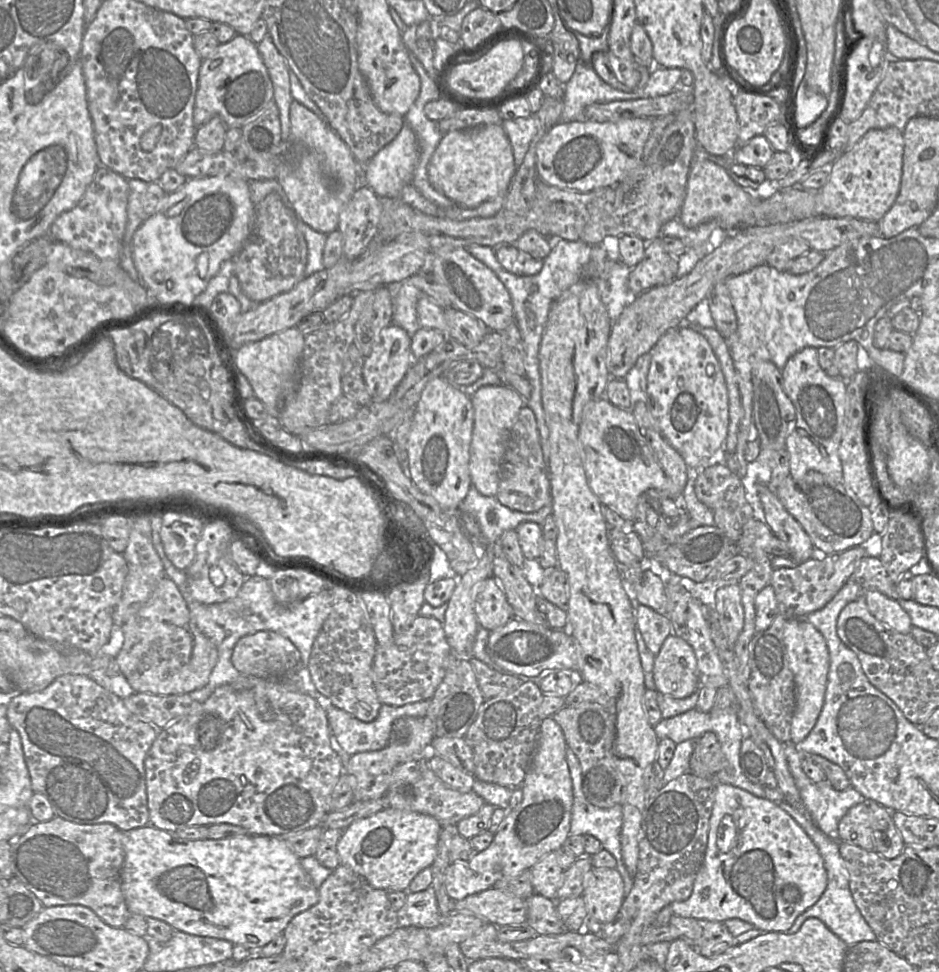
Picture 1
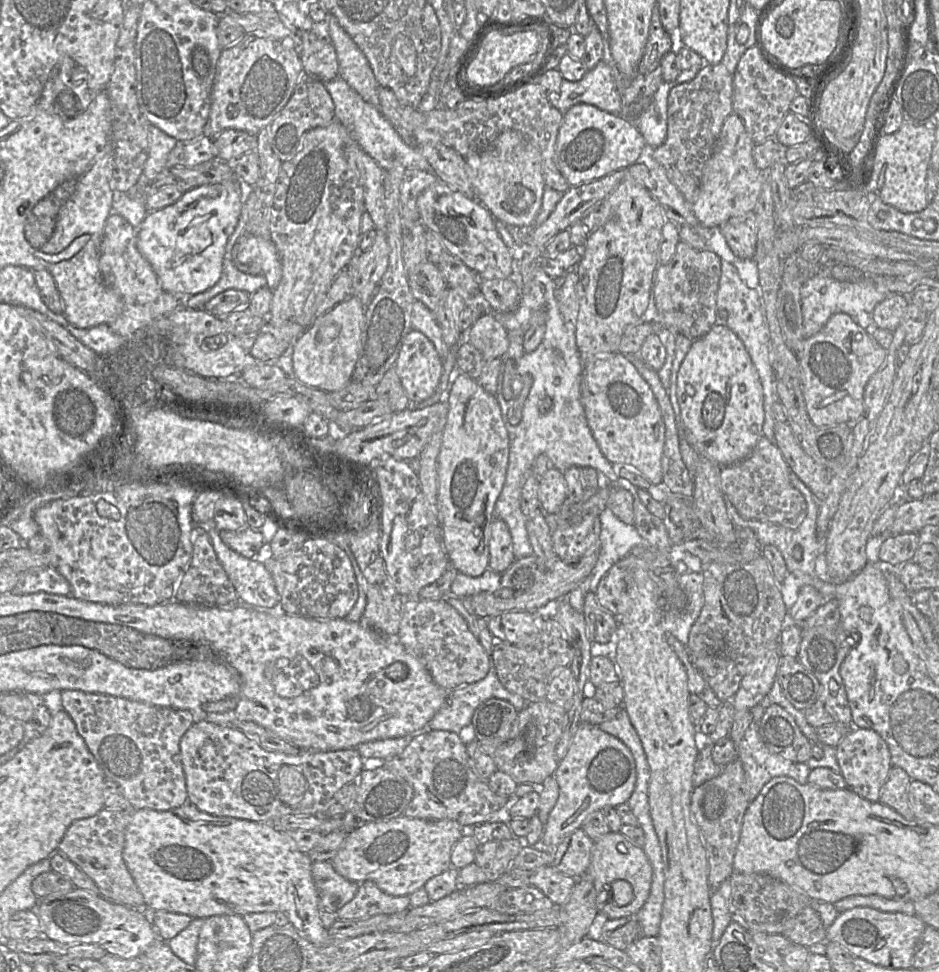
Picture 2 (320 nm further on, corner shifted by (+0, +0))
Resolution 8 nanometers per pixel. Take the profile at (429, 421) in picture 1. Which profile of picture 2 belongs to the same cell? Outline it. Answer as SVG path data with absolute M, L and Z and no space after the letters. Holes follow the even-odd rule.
M459 374L453 382L447 399L449 410L438 456L438 499L443 542L450 564L462 574L476 577L489 566L489 539L494 520L494 505L503 488L509 462L509 435L502 418L500 405L466 374Z

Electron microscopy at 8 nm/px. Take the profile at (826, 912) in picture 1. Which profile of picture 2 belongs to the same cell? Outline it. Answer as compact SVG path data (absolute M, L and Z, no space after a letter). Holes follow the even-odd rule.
M854 895L834 903L835 909L840 914L856 907L869 907L881 912L903 913L914 915L913 901L897 901L879 895Z

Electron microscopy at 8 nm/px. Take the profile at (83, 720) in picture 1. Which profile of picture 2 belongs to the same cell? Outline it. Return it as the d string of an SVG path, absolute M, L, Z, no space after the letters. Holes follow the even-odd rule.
M66 690L61 693L62 710L73 720L78 734L98 764L106 784L115 786L122 793L129 801L131 811L140 809L169 811L188 803L180 741L195 723L189 711L156 707L115 696L78 690Z

